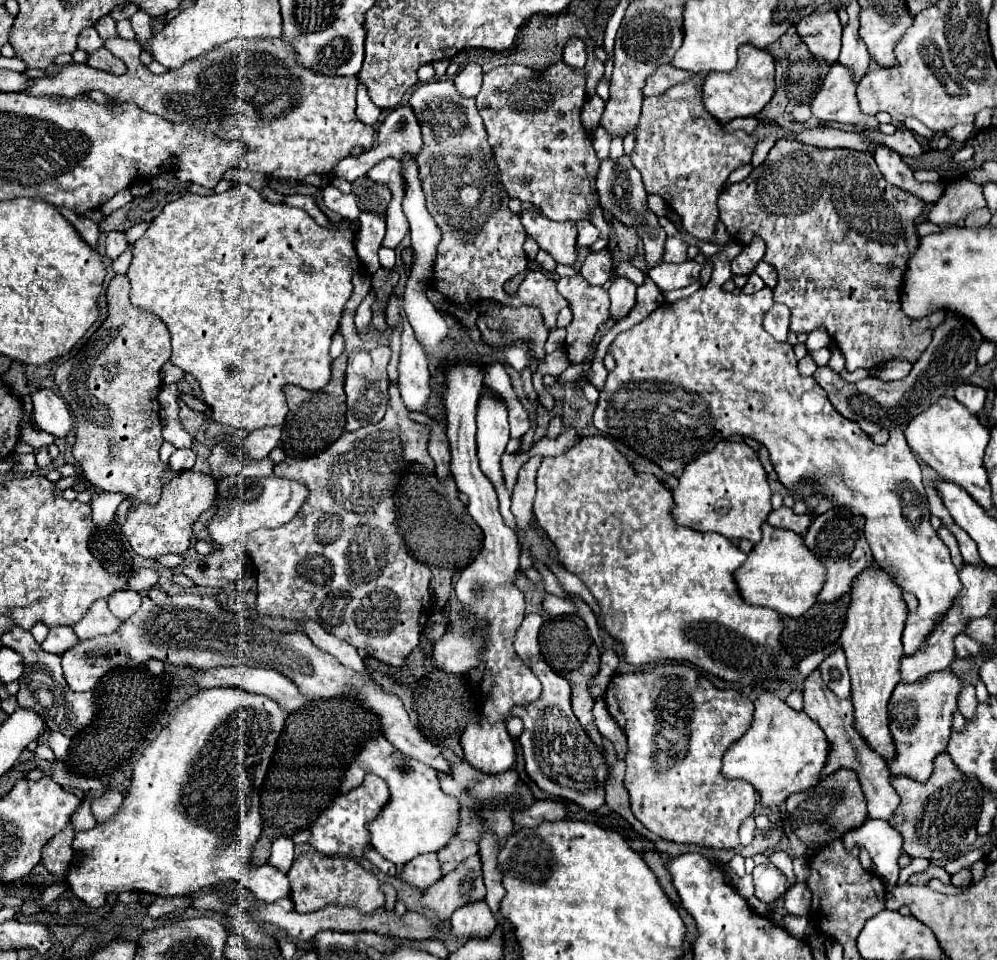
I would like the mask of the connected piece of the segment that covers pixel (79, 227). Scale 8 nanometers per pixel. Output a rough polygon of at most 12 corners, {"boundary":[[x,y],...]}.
{"boundary":[[70,209],[60,213],[70,221],[78,235],[98,247],[100,229],[94,221],[74,215]]}

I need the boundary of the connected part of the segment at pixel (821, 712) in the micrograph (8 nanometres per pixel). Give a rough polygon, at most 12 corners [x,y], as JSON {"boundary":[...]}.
{"boundary":[[804,679],[804,713],[832,745],[824,773],[856,771],[868,817],[888,821],[900,797],[886,763],[854,727],[852,701]]}

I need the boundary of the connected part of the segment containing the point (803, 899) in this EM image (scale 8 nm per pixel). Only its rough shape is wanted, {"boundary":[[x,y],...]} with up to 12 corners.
{"boundary":[[794,883],[784,895],[784,909],[796,917],[810,911],[810,889]]}

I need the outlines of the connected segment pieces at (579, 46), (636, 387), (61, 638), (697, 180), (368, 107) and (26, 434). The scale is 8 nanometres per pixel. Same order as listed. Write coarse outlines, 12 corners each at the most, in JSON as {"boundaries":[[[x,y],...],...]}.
{"boundaries":[[[570,39],[564,47],[564,63],[582,69],[586,63],[584,43]],[[772,289],[664,303],[608,353],[596,429],[680,473],[730,435],[864,517],[918,597],[962,589],[904,433],[876,445],[788,341]],[[52,627],[42,647],[62,655],[80,641],[70,627]],[[694,83],[646,97],[630,155],[700,243],[774,121],[728,133]],[[358,85],[360,121],[374,125],[382,109],[370,101],[364,85]],[[22,423],[20,439],[40,449],[52,445],[54,437]]]}

